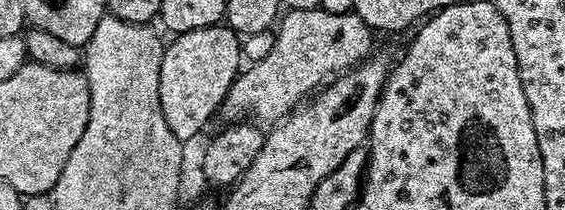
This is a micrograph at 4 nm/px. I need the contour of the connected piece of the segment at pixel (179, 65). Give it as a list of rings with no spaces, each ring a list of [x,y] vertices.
[[[221,24],[182,32],[173,41],[168,41],[159,70],[159,102],[163,106],[163,118],[167,118],[167,126],[171,126],[171,134],[175,134],[183,142],[189,142],[192,136],[199,135],[208,126],[209,119],[218,115],[221,103],[243,68],[240,43],[242,41],[237,33]]]

